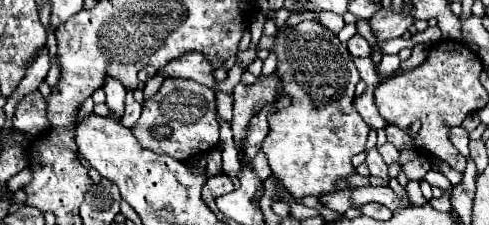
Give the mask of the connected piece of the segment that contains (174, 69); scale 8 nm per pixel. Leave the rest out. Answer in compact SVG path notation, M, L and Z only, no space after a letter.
M185 53L183 57L177 57L175 61L171 61L171 65L165 65L163 69L159 69L155 77L147 79L145 101L161 87L161 81L165 77L189 77L201 85L213 87L217 85L217 79L213 77L213 69L215 67L211 65L211 61L207 61L207 57L203 57L203 53Z

